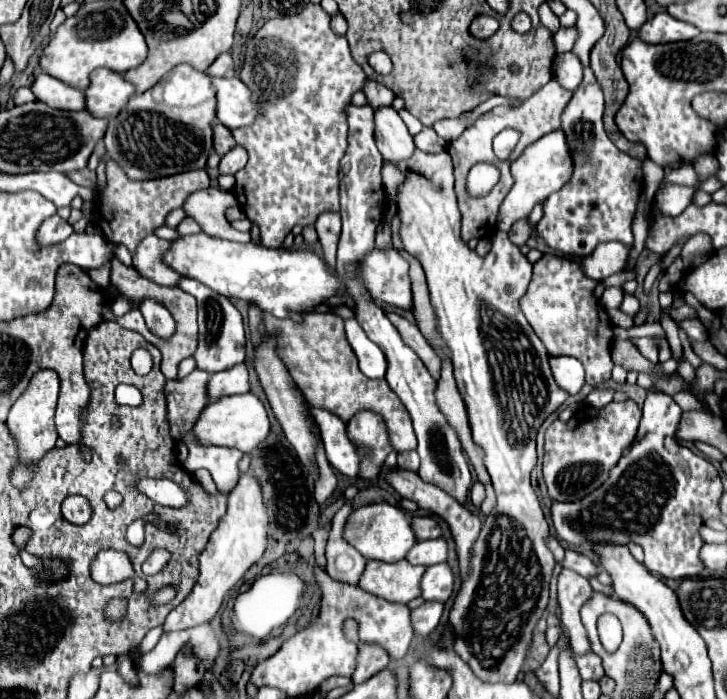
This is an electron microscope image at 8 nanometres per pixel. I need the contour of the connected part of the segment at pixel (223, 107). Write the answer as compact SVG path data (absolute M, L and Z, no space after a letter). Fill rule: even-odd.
M239 77L231 79L213 79L217 93L217 119L229 129L245 127L255 121L259 115L257 105L251 101L249 89Z

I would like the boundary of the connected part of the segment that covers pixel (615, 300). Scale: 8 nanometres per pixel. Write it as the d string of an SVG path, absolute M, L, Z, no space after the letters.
M607 287L601 301L605 305L605 309L611 309L611 307L617 307L621 305L621 299L623 299L621 287Z

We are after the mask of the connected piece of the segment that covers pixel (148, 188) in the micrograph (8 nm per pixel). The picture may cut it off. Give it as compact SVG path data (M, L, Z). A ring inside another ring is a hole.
M107 159L105 165L107 165L107 189L97 197L97 203L93 207L93 219L109 241L113 241L115 245L129 247L131 253L135 251L137 243L143 237L153 233L155 227L165 225L167 213L181 207L185 203L185 197L189 197L189 193L209 187L209 175L205 169L151 181L131 181L123 173L123 169L111 159Z

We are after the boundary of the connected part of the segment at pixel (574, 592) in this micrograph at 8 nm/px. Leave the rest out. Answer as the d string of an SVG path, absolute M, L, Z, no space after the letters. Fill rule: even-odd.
M561 569L559 581L557 581L561 621L569 633L571 649L575 653L589 653L591 651L585 627L579 617L579 609L591 597L591 591L593 589L585 577L581 577L579 573L573 573L571 569Z

